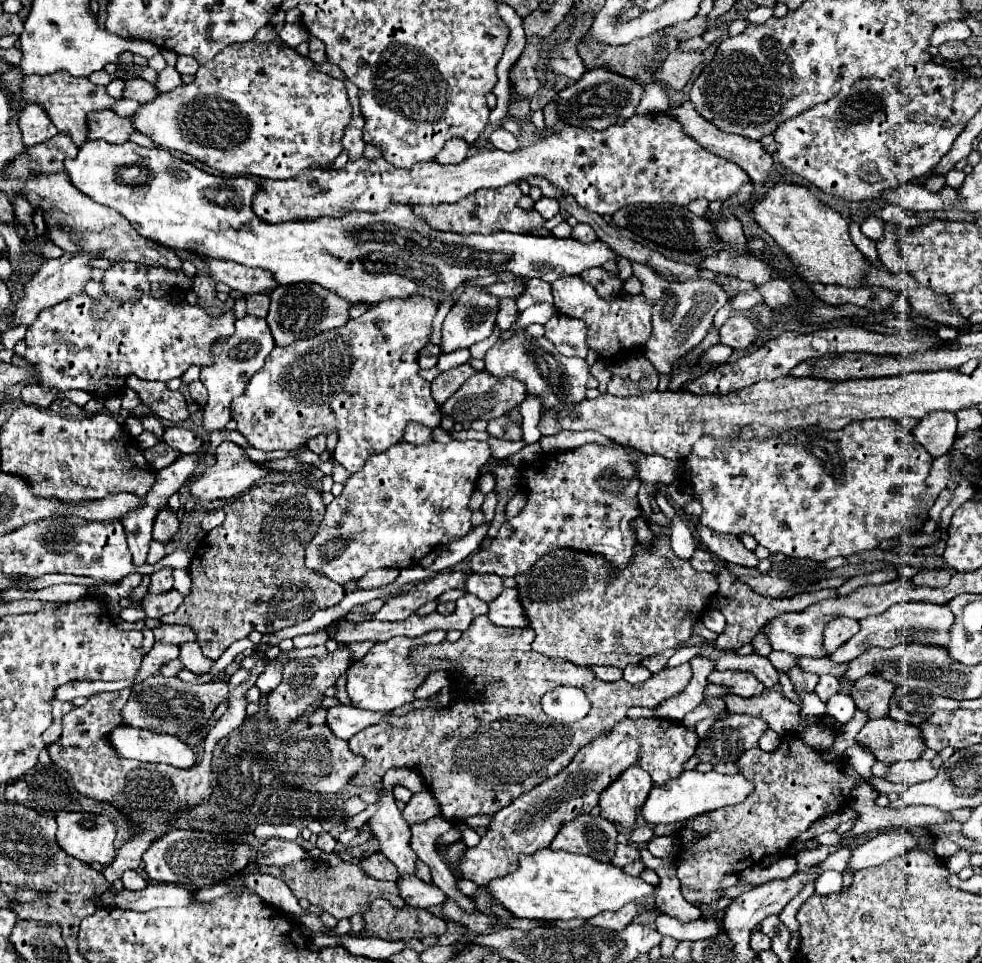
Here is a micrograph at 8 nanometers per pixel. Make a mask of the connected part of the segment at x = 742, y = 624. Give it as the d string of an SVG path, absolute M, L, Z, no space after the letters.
M727 566L719 574L719 594L727 596L729 604L721 610L723 616L727 616L727 630L719 634L719 638L715 640L715 646L717 648L733 648L733 650L741 648L743 644L749 644L755 638L755 634L773 616L781 616L781 612L799 612L801 608L807 608L809 604L839 596L835 588L825 588L825 590L819 590L819 592L805 592L805 594L799 594L799 596L793 596L793 598L765 598L761 594L755 594L747 584L741 584L737 578L733 578Z

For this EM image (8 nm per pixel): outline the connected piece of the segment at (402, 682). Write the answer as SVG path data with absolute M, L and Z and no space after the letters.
M433 630L433 632L427 632L425 636L421 636L417 640L397 636L397 638L391 638L387 642L375 644L363 660L355 662L347 670L347 692L349 692L349 698L351 698L353 706L363 708L363 710L371 710L371 712L389 712L389 710L395 710L395 708L411 702L415 688L421 686L421 682L431 672L437 672L437 670L449 672L451 668L447 668L439 662L433 662L433 664L411 664L411 662L407 662L409 646L437 644L441 640L445 640L445 632L443 630Z

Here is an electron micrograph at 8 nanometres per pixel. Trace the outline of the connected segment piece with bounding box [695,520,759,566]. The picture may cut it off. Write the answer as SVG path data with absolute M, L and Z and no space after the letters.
M695 522L695 528L703 540L703 544L721 560L739 564L739 566L757 566L757 556L749 552L737 536L717 536L711 528L701 528L701 522Z

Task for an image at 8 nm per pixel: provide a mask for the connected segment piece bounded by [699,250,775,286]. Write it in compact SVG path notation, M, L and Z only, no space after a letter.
M725 250L715 252L711 256L705 256L699 266L705 270L711 270L711 272L717 272L717 274L735 276L739 280L751 280L757 286L765 284L775 274L773 268L767 268L767 264L763 260L757 260L751 254L737 256L737 254L725 252Z

